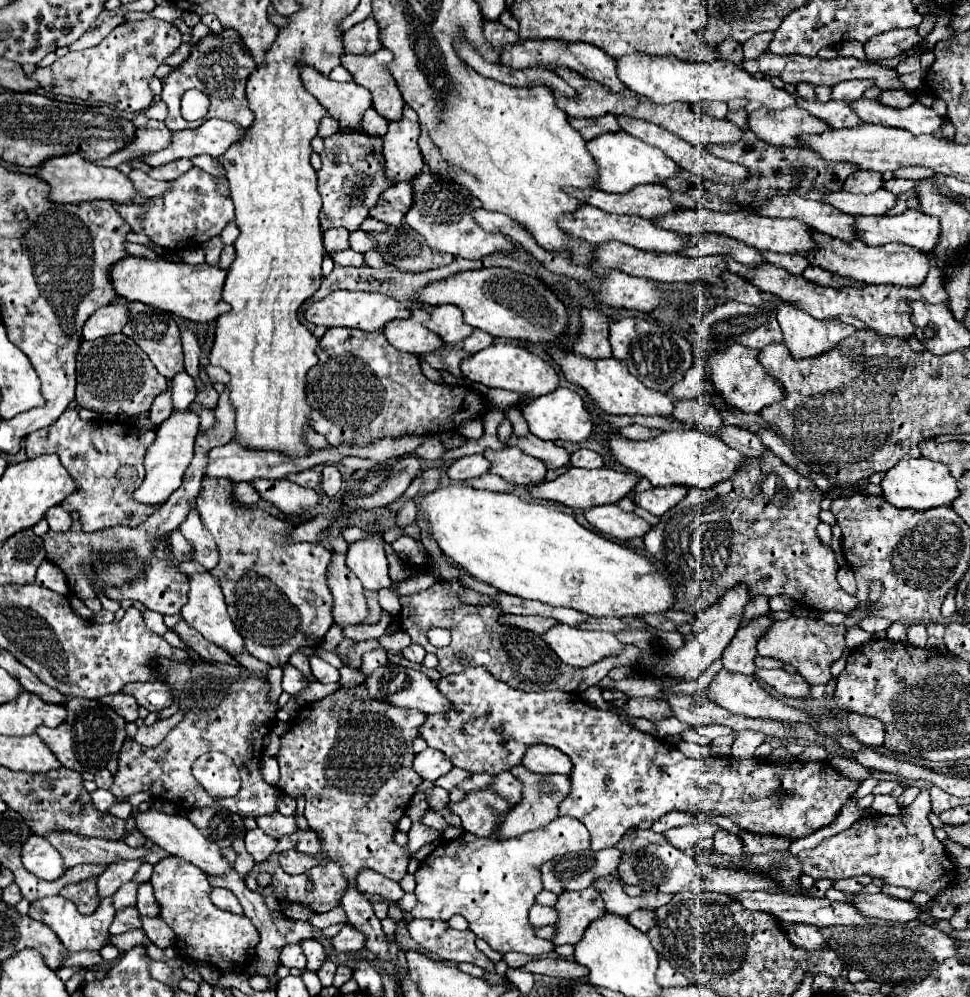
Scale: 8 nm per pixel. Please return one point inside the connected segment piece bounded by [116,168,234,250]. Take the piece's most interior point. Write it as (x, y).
(191, 212)

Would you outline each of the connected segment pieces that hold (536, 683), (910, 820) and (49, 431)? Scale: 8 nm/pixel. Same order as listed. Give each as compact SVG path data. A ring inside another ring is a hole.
M458 580L446 582L446 594L412 594L412 596L400 596L400 616L398 624L400 630L412 636L414 642L424 646L426 652L432 652L438 656L438 672L442 676L448 674L458 674L464 670L466 664L456 664L454 654L456 652L466 652L470 654L470 666L482 666L486 668L494 678L506 682L512 688L532 692L532 690L564 690L564 692L576 692L580 694L582 690L596 686L610 668L614 666L636 666L638 662L638 648L636 646L626 646L616 658L604 658L604 662L596 662L588 668L572 668L556 658L552 650L544 644L544 640L532 632L526 630L516 630L510 626L498 624L500 610L496 606L466 606L458 600L458 590L462 584ZM430 628L446 628L452 632L452 644L448 648L436 648L430 646L426 632Z
M922 788L918 798L910 806L902 808L900 814L874 814L860 818L848 830L820 842L820 846L812 850L804 850L804 854L798 854L802 870L814 880L838 880L868 874L872 878L884 880L886 884L906 886L918 892L926 892L934 898L952 882L954 864L948 860L944 844L934 836L928 814L930 794L926 788Z
M74 408L64 410L56 424L36 430L26 436L28 458L42 454L56 454L68 474L76 480L76 492L60 506L68 512L78 512L82 530L96 532L118 524L140 526L158 506L142 506L132 498L134 490L144 480L144 454L154 442L154 430L140 430L132 424L120 422L84 422Z

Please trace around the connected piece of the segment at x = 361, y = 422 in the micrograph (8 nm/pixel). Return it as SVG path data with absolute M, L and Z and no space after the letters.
M330 328L318 342L318 364L308 372L306 392L312 406L310 426L326 436L332 446L358 444L366 446L378 438L398 438L402 434L440 434L458 430L468 418L480 418L484 414L484 396L468 386L436 384L422 374L416 354L400 352L390 346L382 332L362 332L358 328Z

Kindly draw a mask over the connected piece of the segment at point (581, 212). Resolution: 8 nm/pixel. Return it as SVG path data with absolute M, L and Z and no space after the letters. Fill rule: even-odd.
M582 204L576 212L572 214L564 214L564 218L560 218L558 222L560 230L566 230L566 234L572 234L574 238L580 238L584 242L590 244L600 244L600 242L610 242L610 240L618 240L622 244L634 246L638 250L646 250L646 252L680 252L686 246L684 236L658 228L652 222L648 222L646 218L640 216L616 216L616 214L604 214L598 208L592 208L588 204Z

